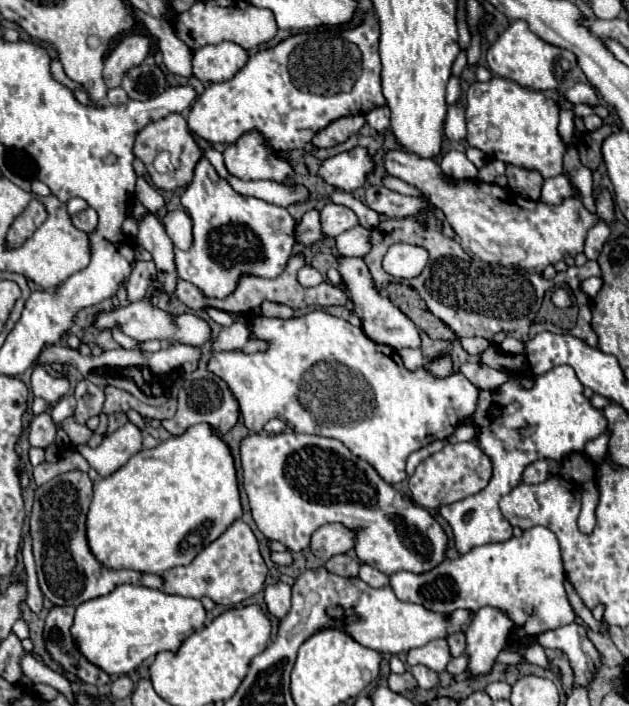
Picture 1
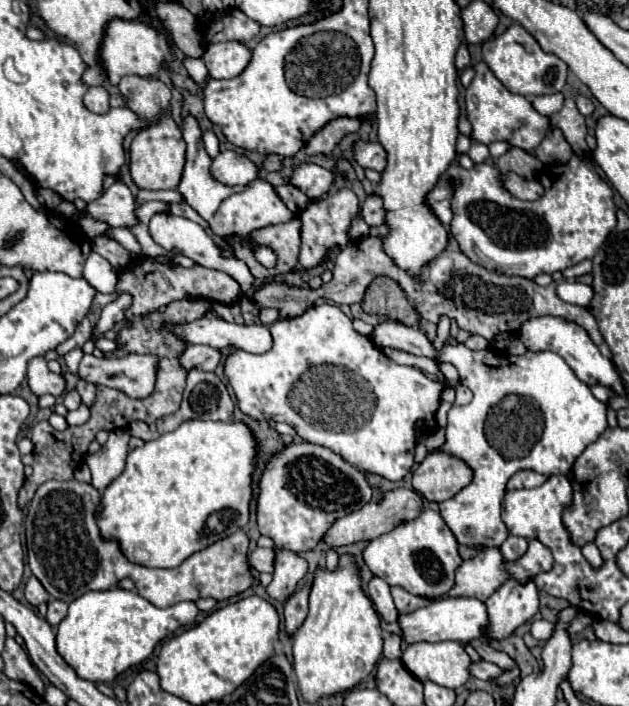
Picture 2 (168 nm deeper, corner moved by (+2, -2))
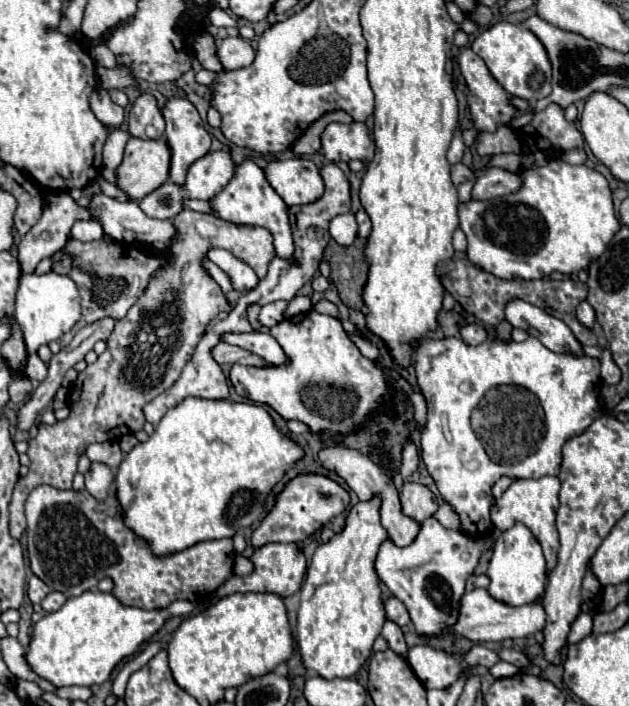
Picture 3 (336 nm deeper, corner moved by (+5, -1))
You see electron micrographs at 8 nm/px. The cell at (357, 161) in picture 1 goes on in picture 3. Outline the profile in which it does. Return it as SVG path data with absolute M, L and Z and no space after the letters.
M306 157L270 161L264 167L264 175L288 207L316 201L324 193L320 171Z

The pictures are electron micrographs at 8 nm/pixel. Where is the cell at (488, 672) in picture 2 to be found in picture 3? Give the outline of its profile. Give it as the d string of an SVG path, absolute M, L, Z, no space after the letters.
M500 661L500 663L496 663L492 669L490 669L490 673L496 677L496 679L502 679L502 677L512 677L512 675L516 675L520 669L516 667L516 665L512 665L512 663L506 663L506 661Z

